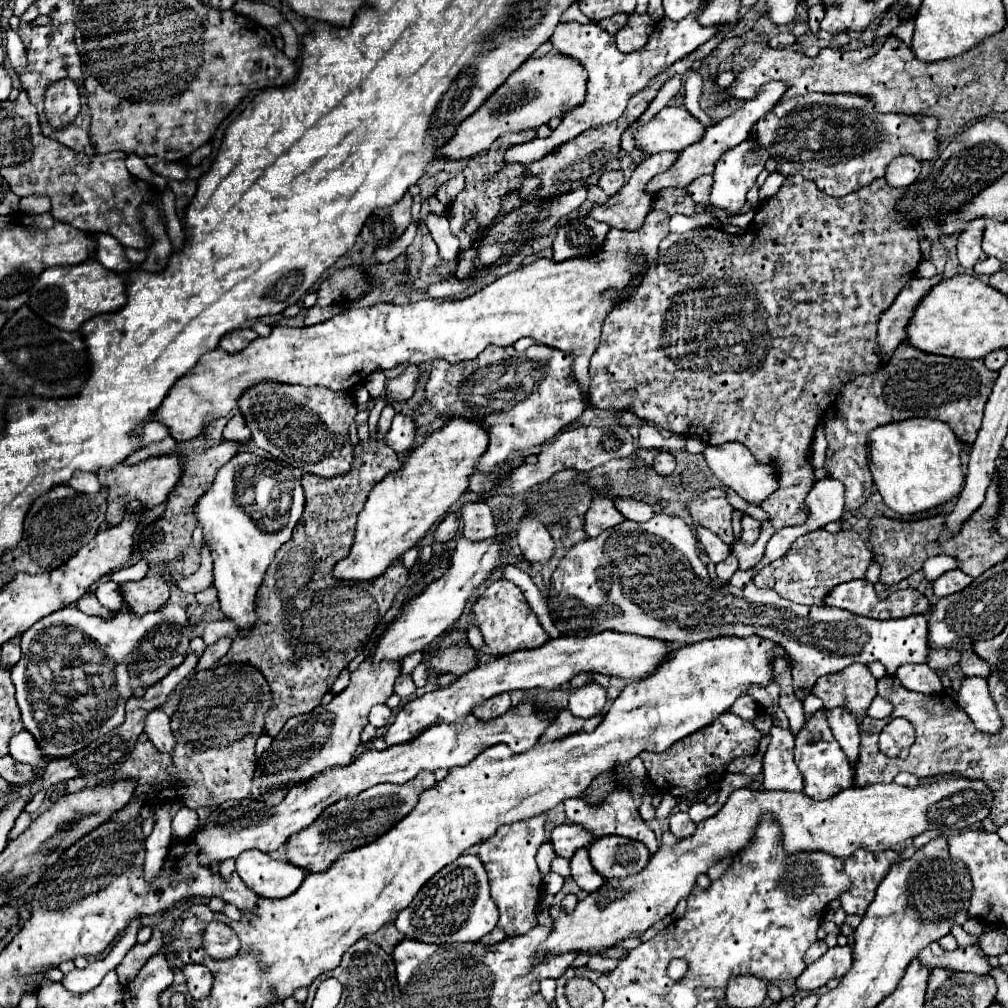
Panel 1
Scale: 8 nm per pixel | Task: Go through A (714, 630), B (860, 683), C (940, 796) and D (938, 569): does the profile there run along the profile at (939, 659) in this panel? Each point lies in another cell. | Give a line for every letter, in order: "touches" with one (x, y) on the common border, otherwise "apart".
A: touches (926, 654)
B: apart
C: apart
D: apart

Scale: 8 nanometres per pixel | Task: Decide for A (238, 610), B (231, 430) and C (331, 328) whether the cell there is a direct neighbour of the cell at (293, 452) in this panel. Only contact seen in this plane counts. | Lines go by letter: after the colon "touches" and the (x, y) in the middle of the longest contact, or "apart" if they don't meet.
A: touches (288, 464)
B: touches (246, 424)
C: touches (292, 384)

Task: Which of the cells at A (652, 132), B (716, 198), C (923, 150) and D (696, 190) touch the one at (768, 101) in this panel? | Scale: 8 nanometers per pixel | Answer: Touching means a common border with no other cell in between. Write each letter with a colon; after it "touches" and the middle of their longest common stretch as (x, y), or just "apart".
A: touches (695, 142)
B: touches (727, 151)
C: touches (768, 111)
D: touches (698, 178)

